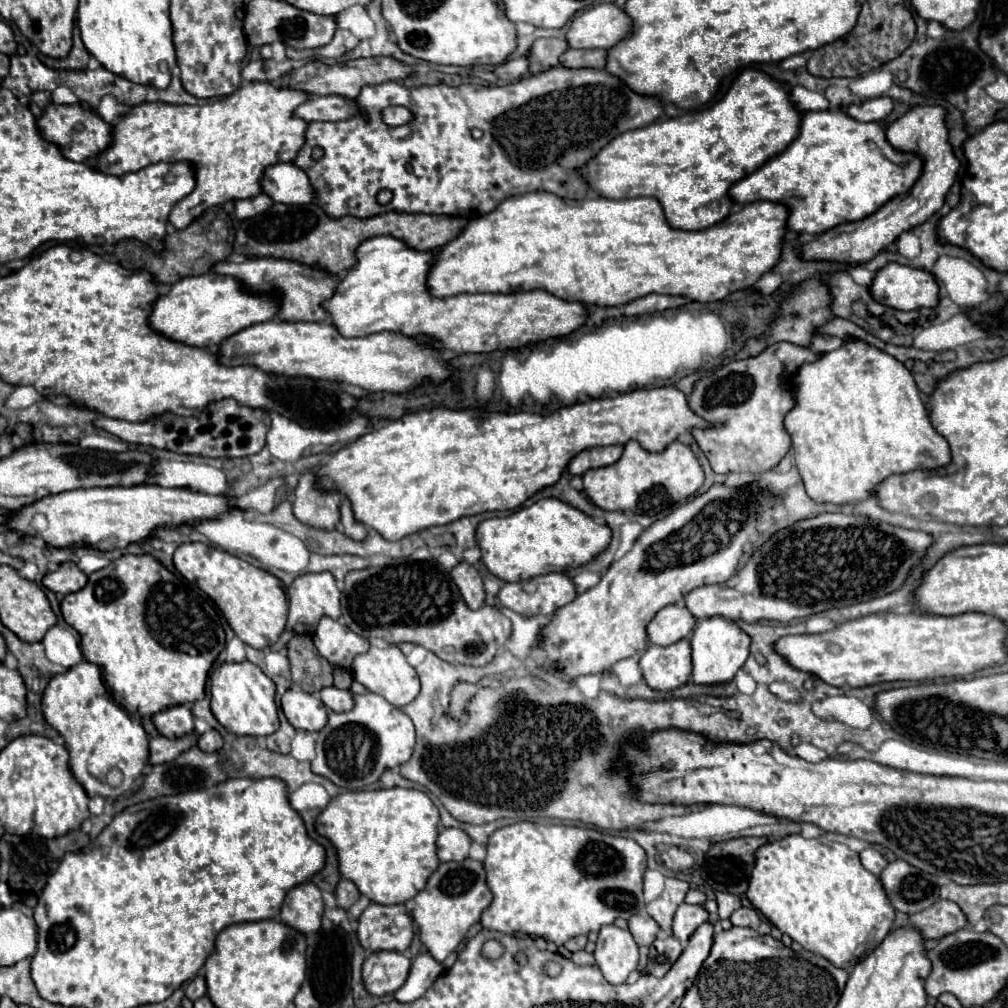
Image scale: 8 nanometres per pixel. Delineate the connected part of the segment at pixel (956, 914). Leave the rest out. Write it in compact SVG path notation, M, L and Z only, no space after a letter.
M937 900L937 904L927 908L925 912L917 912L909 916L909 924L917 928L925 940L931 940L931 938L937 940L959 928L965 928L967 920L961 908L957 908L957 904L949 900Z

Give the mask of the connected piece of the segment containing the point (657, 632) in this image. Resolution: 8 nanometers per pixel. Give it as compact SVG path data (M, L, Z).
M683 604L665 606L649 622L649 628L647 628L649 642L657 644L657 646L675 644L683 638L689 638L695 624L697 624L697 618Z

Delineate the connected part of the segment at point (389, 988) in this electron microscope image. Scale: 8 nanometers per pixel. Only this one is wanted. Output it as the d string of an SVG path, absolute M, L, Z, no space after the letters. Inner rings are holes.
M371 952L367 956L365 964L363 964L363 980L367 984L365 986L367 992L373 994L373 996L385 996L389 992L395 992L407 980L409 966L411 966L411 960L401 952ZM375 964L381 964L385 968L387 980L383 980L383 982L367 982L369 974L371 974L371 968Z

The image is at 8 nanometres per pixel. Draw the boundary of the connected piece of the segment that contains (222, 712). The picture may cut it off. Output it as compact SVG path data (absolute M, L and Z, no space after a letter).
M249 660L239 664L221 664L211 672L211 710L219 724L237 736L269 736L279 728L275 704L275 682Z

